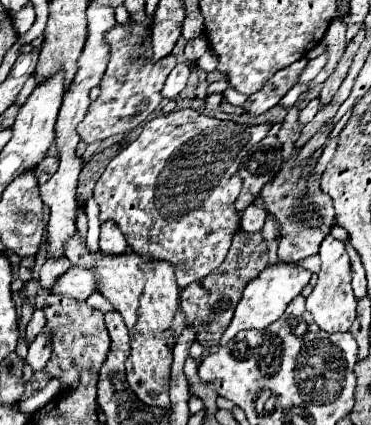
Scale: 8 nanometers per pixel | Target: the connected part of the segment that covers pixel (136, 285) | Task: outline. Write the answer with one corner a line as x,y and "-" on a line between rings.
71,237
67,243
67,259
73,265
95,267
93,275
97,281
97,291
115,305
115,309
123,315
125,325
131,335
131,357
127,359
127,381
133,393
147,405
171,409
169,401
169,379
171,379
171,363
173,353
167,345
165,331
171,327
171,321
179,309
179,285
175,281
175,273
171,265
165,261
143,261
137,253
129,255
91,255
79,237

